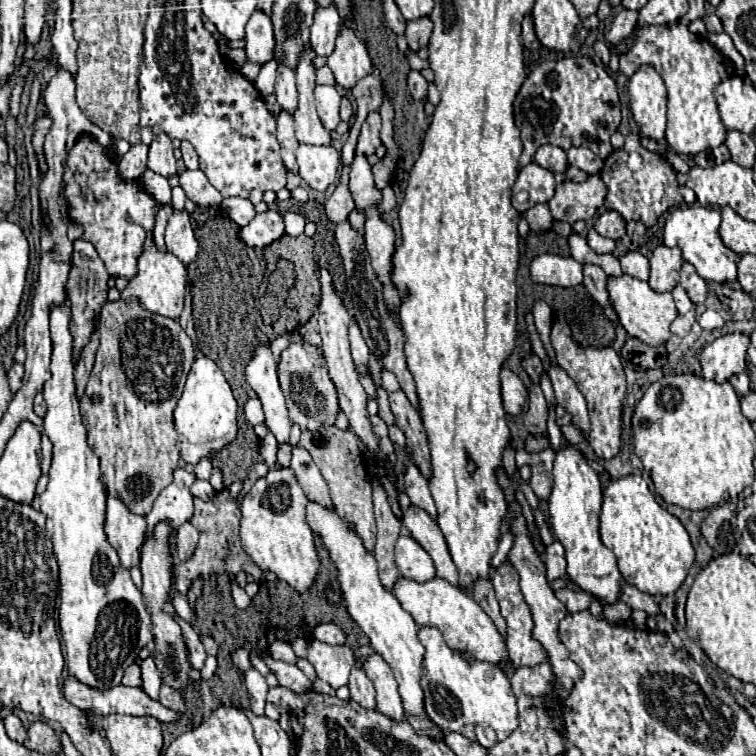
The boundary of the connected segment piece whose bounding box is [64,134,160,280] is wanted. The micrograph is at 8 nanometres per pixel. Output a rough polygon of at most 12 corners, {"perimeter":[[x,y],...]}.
{"perimeter":[[90,134],[68,152],[70,218],[110,276],[136,274],[160,204]]}

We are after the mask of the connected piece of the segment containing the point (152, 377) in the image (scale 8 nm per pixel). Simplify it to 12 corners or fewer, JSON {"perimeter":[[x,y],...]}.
{"perimeter":[[102,306],[80,408],[106,490],[172,482],[192,360],[176,320]]}

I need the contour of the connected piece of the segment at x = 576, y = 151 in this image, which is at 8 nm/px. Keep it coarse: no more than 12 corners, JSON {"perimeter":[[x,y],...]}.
{"perimeter":[[572,146],[570,166],[586,174],[598,174],[604,164],[590,148]]}

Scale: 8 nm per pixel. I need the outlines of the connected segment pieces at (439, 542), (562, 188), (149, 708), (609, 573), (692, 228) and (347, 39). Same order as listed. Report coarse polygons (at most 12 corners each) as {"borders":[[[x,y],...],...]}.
{"borders":[[[420,508],[404,510],[406,532],[430,554],[436,576],[460,586],[438,524]],[[600,176],[564,180],[548,202],[554,220],[590,220],[604,204]],[[76,678],[64,696],[98,716],[152,716],[162,724],[178,712],[152,700],[142,688],[98,690]],[[566,442],[554,460],[550,528],[568,578],[616,604],[622,576],[598,532],[602,486]],[[676,208],[664,244],[710,282],[734,282],[738,254],[718,234],[720,212]],[[346,24],[328,66],[350,90],[372,74],[366,44]]]}

